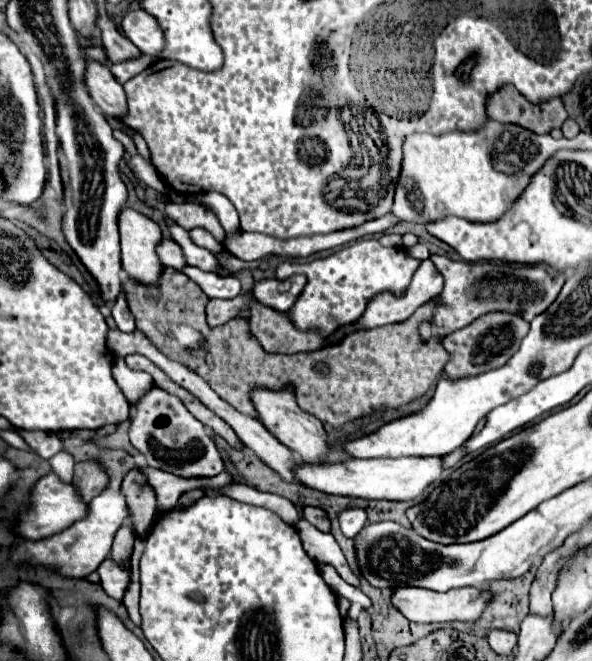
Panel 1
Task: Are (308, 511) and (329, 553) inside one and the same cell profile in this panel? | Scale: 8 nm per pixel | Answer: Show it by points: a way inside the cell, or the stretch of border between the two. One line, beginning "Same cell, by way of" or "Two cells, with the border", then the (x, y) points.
Two cells, with the border (301, 516), (307, 522), (309, 522), (309, 524), (312, 524), (313, 526), (315, 526), (315, 528), (321, 530), (321, 532), (330, 532)

